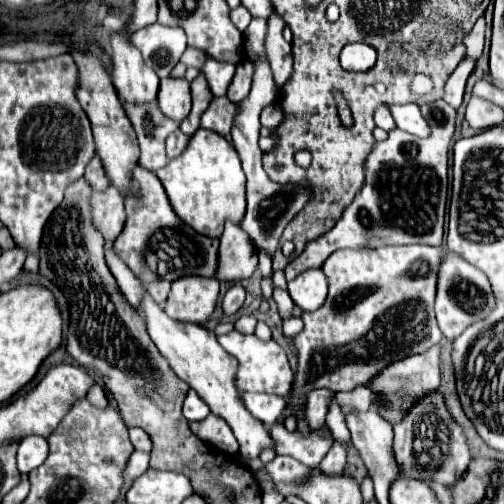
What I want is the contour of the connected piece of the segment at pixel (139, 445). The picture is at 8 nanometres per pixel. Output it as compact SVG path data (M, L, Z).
M129 429L129 437L131 437L131 443L135 449L141 449L141 451L149 451L149 437L143 429Z

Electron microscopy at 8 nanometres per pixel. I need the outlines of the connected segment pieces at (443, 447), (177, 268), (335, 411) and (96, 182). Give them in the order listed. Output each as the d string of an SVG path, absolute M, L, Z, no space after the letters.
M441 387L433 393L425 393L415 405L407 409L399 423L393 423L393 449L399 453L399 461L405 477L421 481L441 481L443 485L453 485L467 469L471 453L469 441L461 425L449 413Z
M141 165L133 169L131 191L129 197L125 197L125 211L127 221L121 237L115 241L115 251L143 283L151 283L155 279L167 279L173 283L187 275L215 277L219 239L199 235L173 213L169 199L165 197L165 189L151 169Z
M335 395L329 399L329 413L327 413L327 421L325 421L325 423L327 423L327 427L331 429L333 437L347 447L347 441L351 439L351 435L349 435L349 429L347 429L347 425L345 425L343 413L341 413L341 405L337 403Z
M95 155L89 161L89 165L85 169L85 179L93 185L95 191L101 191L101 189L105 189L109 185L109 179L107 179L107 173L105 173L105 167L103 167L99 155Z

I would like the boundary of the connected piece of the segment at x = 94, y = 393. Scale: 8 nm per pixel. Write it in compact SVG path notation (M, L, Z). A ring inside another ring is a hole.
M95 385L95 389L91 389L91 391L87 393L87 399L91 399L91 403L93 403L95 407L101 407L101 409L105 409L105 407L109 405L109 399L107 399L105 391L103 391L99 385Z

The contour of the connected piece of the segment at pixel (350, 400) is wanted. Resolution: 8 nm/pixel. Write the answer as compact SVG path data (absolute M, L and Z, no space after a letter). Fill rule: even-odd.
M361 385L361 387L355 387L353 391L337 393L337 399L343 405L343 409L359 409L359 411L365 411L371 405L371 389L367 389L365 385Z

